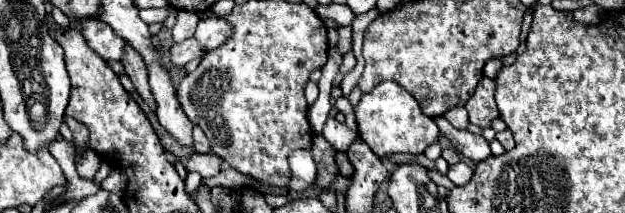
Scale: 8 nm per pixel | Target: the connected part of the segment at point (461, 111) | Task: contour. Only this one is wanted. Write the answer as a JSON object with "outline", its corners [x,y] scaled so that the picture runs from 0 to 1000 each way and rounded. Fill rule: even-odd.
{"outline":[[[725,502],[722,521],[715,521],[712,540],[709,540],[725,596],[731,596],[731,606],[744,606],[747,596],[747,521],[744,521],[744,502]]]}

